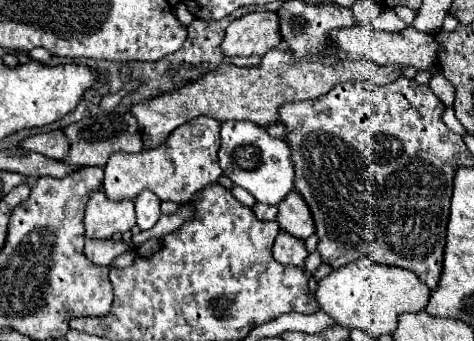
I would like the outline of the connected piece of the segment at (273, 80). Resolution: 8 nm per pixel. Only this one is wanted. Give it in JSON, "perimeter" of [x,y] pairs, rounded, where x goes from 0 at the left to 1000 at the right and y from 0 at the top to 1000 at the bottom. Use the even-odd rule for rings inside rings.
{"perimeter":[[[578,141],[574,152],[557,158],[553,188],[540,199],[502,199],[494,188],[468,182],[464,199],[422,223],[409,240],[397,240],[371,264],[333,276],[312,287],[295,305],[274,311],[274,328],[291,352],[295,399],[304,434],[329,434],[346,422],[367,375],[392,364],[405,346],[439,340],[460,358],[473,352],[527,352],[544,370],[565,370],[586,358],[586,317],[599,299],[675,287],[692,264],[700,264],[717,240],[764,240],[781,235],[797,252],[831,240],[844,217],[844,194],[793,194],[781,176],[717,176],[709,194],[688,194],[671,170],[650,164],[637,182],[624,182],[608,152]]]}

